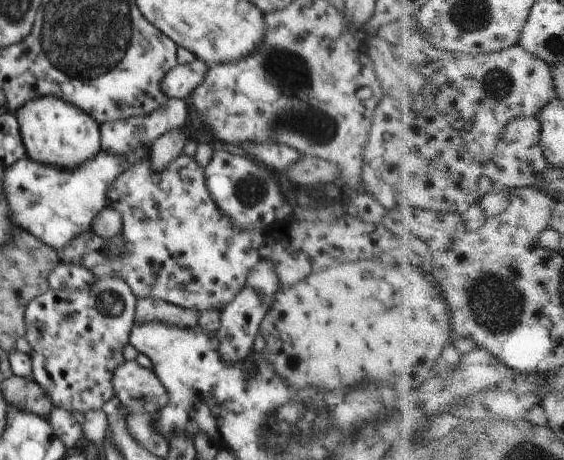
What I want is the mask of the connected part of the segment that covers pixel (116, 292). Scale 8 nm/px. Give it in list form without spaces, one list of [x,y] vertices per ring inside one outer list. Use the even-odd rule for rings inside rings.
[[[96,277],[96,282],[87,290],[63,288],[55,291],[49,288],[43,295],[37,296],[26,305],[24,313],[24,320],[26,323],[25,337],[32,349],[30,358],[32,359],[32,372],[34,373],[33,380],[43,388],[43,391],[50,397],[54,407],[60,407],[70,412],[82,411],[86,413],[91,410],[101,410],[101,407],[103,407],[109,399],[114,397],[115,393],[112,377],[114,376],[114,371],[126,361],[125,358],[123,358],[123,347],[130,341],[130,333],[135,322],[136,300],[137,298],[133,295],[126,281],[119,278]]]

